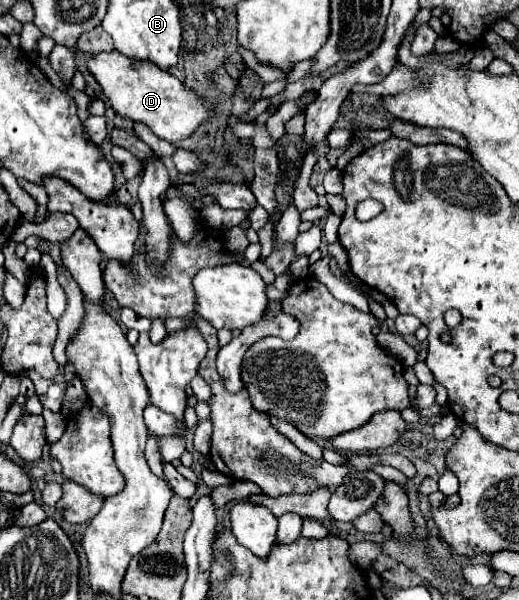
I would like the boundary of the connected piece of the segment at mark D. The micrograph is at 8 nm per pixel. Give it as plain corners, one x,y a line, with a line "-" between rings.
113,50
89,56
85,66
101,86
103,94
109,98
115,114
145,124
153,134
167,142
177,142
191,136
193,130
197,130
201,122
209,118
209,110
193,92
189,92
175,76
163,72
151,62
135,62

